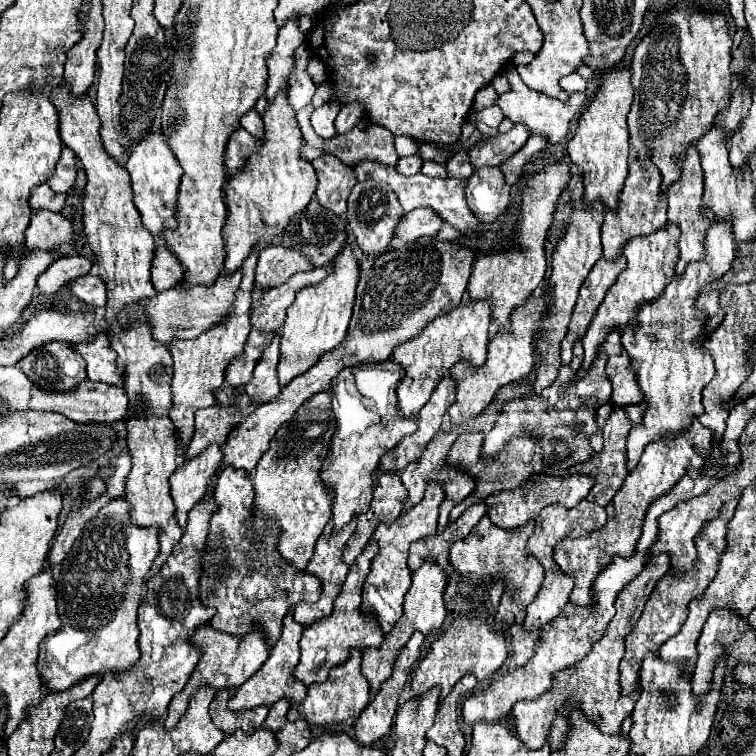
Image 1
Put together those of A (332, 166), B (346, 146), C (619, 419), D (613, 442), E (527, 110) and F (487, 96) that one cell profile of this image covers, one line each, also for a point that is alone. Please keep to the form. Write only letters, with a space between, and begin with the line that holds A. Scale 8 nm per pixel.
A
B
C D
E
F

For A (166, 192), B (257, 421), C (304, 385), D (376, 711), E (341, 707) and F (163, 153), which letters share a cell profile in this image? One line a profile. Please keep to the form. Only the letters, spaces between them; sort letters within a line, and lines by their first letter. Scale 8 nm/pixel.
A F
B C
D
E

